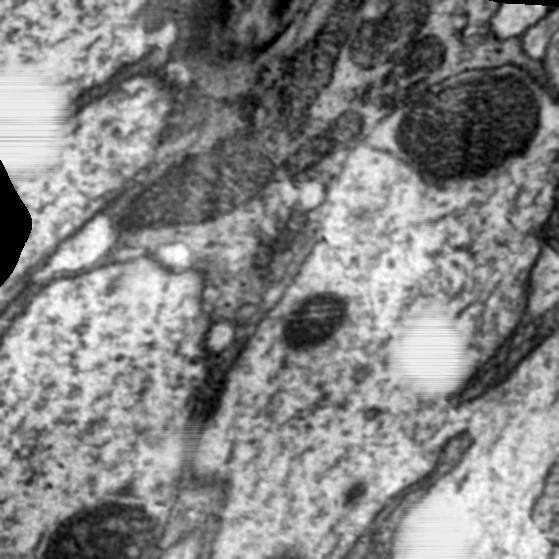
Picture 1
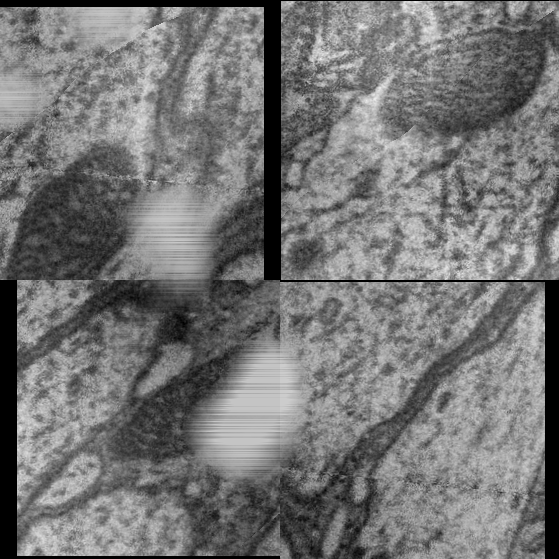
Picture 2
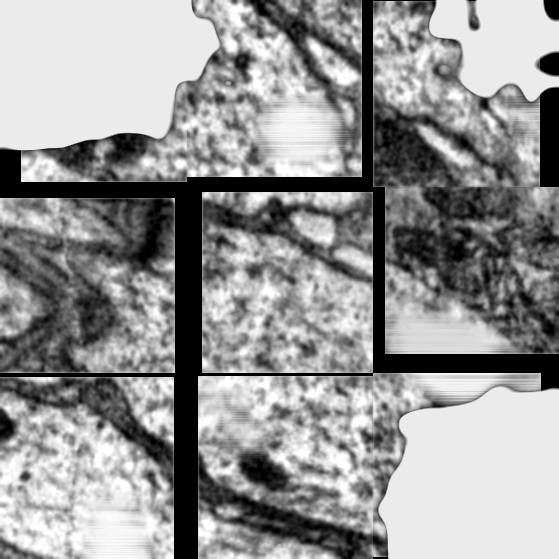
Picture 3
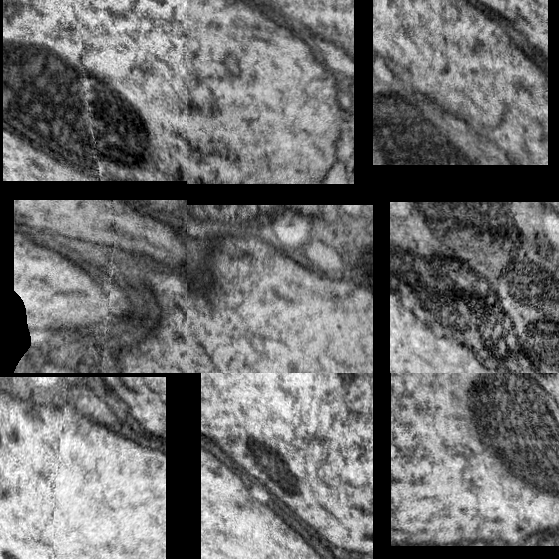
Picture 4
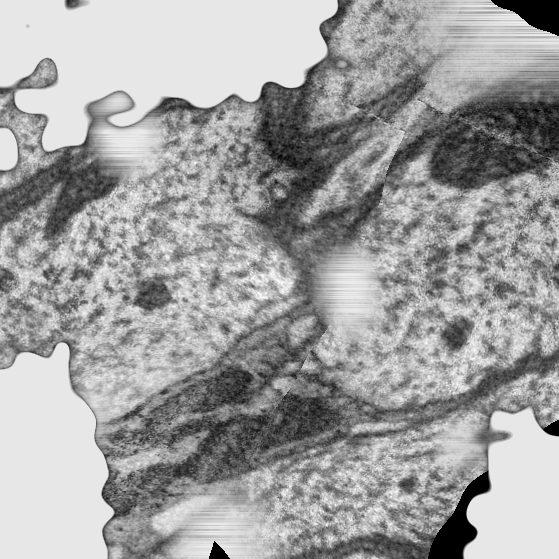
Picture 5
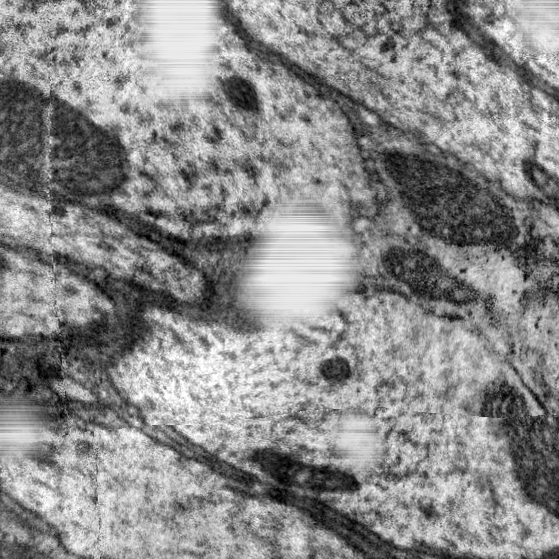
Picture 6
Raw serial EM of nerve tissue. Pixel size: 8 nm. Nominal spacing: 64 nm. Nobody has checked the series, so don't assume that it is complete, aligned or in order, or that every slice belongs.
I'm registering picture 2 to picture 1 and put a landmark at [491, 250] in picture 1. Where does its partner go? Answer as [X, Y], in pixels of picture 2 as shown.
[495, 211]

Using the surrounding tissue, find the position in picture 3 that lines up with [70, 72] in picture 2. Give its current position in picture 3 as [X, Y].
[190, 94]

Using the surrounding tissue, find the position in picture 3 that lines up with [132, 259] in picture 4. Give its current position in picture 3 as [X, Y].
[86, 257]

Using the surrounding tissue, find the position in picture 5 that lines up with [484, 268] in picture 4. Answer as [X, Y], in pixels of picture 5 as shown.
[199, 442]

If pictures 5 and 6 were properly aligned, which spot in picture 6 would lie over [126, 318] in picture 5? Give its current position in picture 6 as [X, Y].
[367, 384]

